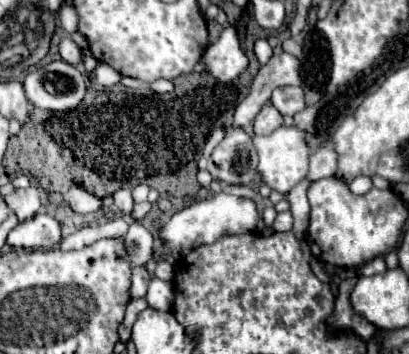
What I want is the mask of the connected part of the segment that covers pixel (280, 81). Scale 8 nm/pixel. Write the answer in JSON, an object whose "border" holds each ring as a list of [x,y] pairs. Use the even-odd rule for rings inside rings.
{"border":[[[288,52],[274,54],[268,64],[264,64],[252,82],[250,94],[238,104],[234,112],[234,126],[246,128],[252,124],[260,108],[270,102],[270,94],[278,86],[300,86],[300,62]]]}

